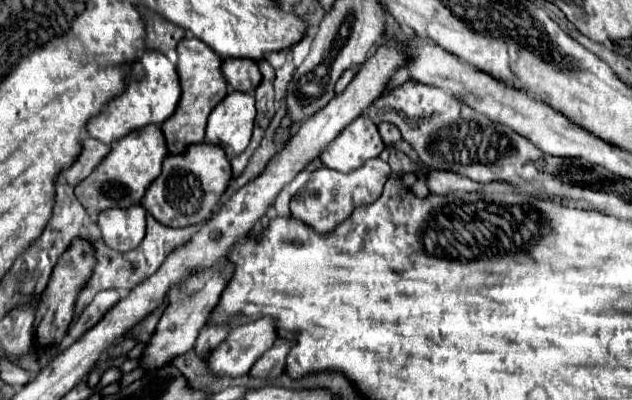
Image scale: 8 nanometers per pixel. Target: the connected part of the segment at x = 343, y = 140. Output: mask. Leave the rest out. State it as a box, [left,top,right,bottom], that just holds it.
[322,117,386,173]

